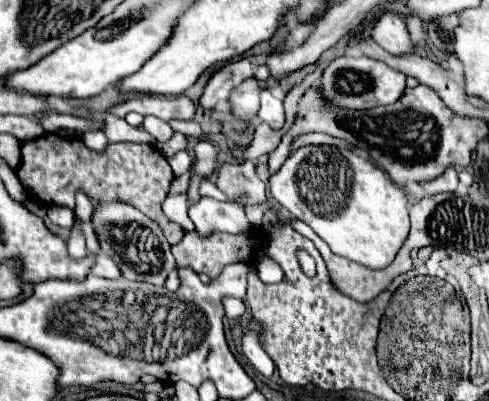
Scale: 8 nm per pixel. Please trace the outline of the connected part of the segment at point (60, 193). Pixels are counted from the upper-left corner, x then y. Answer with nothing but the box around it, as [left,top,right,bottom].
[16,134,184,244]

